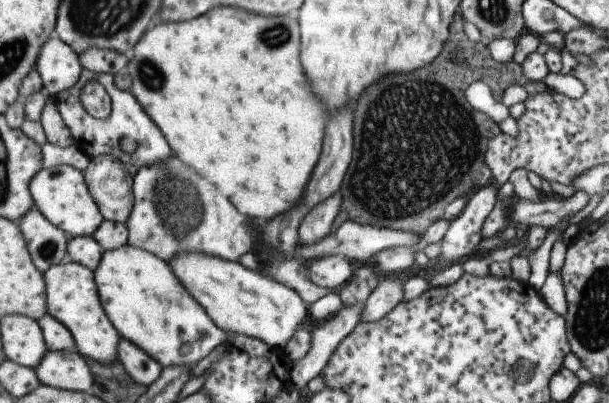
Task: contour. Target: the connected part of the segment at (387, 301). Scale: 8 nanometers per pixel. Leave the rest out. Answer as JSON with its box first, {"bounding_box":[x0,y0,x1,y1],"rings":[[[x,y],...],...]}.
{"bounding_box":[359,275,403,321],"rings":[[[380,275],[377,286],[364,300],[364,309],[359,321],[376,321],[403,300],[401,280],[393,275]]]}

